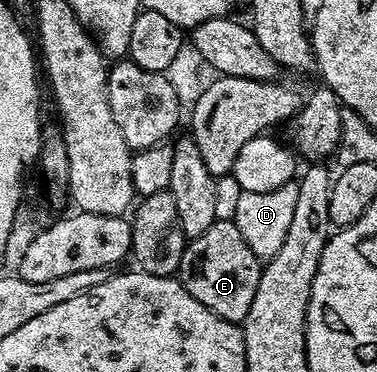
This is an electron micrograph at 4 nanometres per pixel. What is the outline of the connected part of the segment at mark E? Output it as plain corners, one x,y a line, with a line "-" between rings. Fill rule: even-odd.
217,219
206,233
187,240
178,278
190,297
202,301
206,309
226,321
243,324
246,313
250,313
250,301
254,301
254,292
258,290
261,270
262,262
242,237
238,225
232,219

